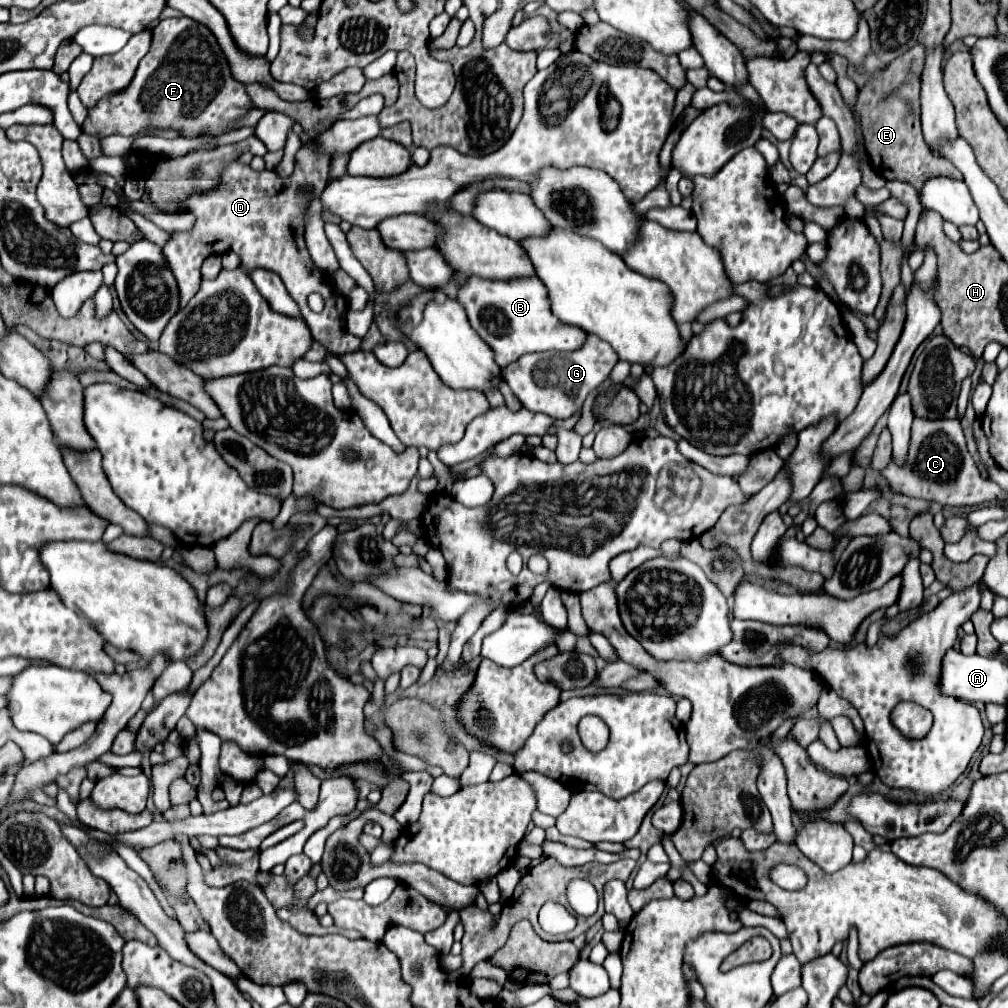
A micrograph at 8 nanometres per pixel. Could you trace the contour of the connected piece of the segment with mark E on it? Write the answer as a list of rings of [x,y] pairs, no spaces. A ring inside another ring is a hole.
[[[914,45],[908,49],[908,53],[900,55],[896,61],[892,61],[884,71],[880,71],[860,93],[856,101],[856,113],[862,117],[862,131],[866,137],[866,149],[870,157],[870,165],[876,175],[884,179],[896,179],[902,183],[912,185],[914,189],[922,189],[924,181],[930,177],[936,177],[938,173],[942,175],[952,175],[952,177],[962,177],[948,161],[942,161],[934,157],[922,137],[922,123],[920,123],[920,75],[924,71],[924,57],[926,57],[926,47],[924,45]]]

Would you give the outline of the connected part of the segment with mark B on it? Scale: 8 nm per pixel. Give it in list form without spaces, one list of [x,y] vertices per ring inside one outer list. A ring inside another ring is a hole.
[[[468,277],[458,291],[458,301],[464,305],[472,329],[492,347],[500,367],[510,365],[524,353],[534,351],[576,351],[586,343],[586,333],[580,327],[560,323],[550,309],[546,285],[538,277],[490,281]]]

